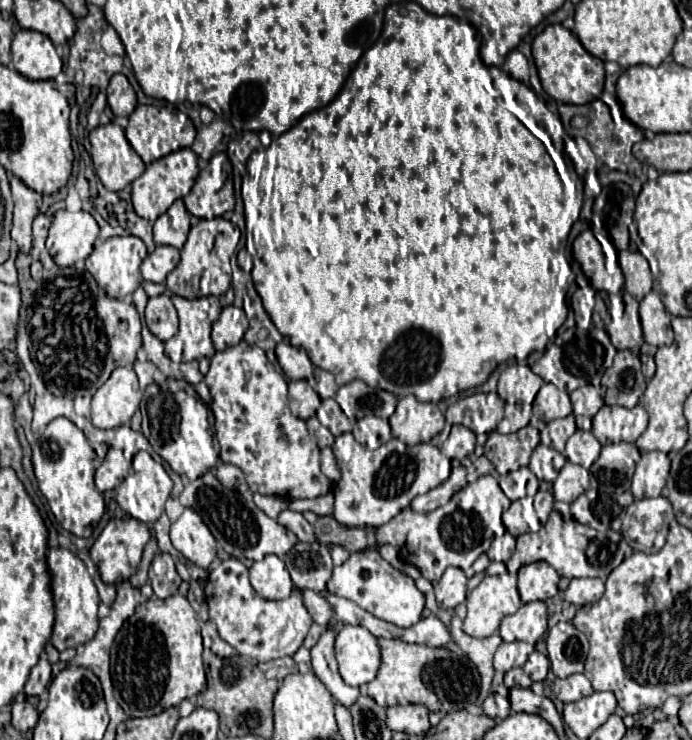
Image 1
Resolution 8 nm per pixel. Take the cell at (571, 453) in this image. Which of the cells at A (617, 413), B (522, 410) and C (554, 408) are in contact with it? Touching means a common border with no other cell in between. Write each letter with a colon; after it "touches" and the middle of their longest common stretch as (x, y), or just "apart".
A: touches (596, 438)
B: apart
C: apart

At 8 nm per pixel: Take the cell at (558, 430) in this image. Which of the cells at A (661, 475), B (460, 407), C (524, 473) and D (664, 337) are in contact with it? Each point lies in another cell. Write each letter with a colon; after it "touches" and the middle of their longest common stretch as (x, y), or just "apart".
A: apart
B: apart
C: apart
D: apart

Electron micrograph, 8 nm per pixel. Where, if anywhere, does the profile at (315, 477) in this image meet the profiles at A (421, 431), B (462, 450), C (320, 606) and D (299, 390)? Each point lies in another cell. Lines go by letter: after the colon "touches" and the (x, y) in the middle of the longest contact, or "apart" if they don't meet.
A: apart
B: apart
C: apart
D: touches (290, 407)

